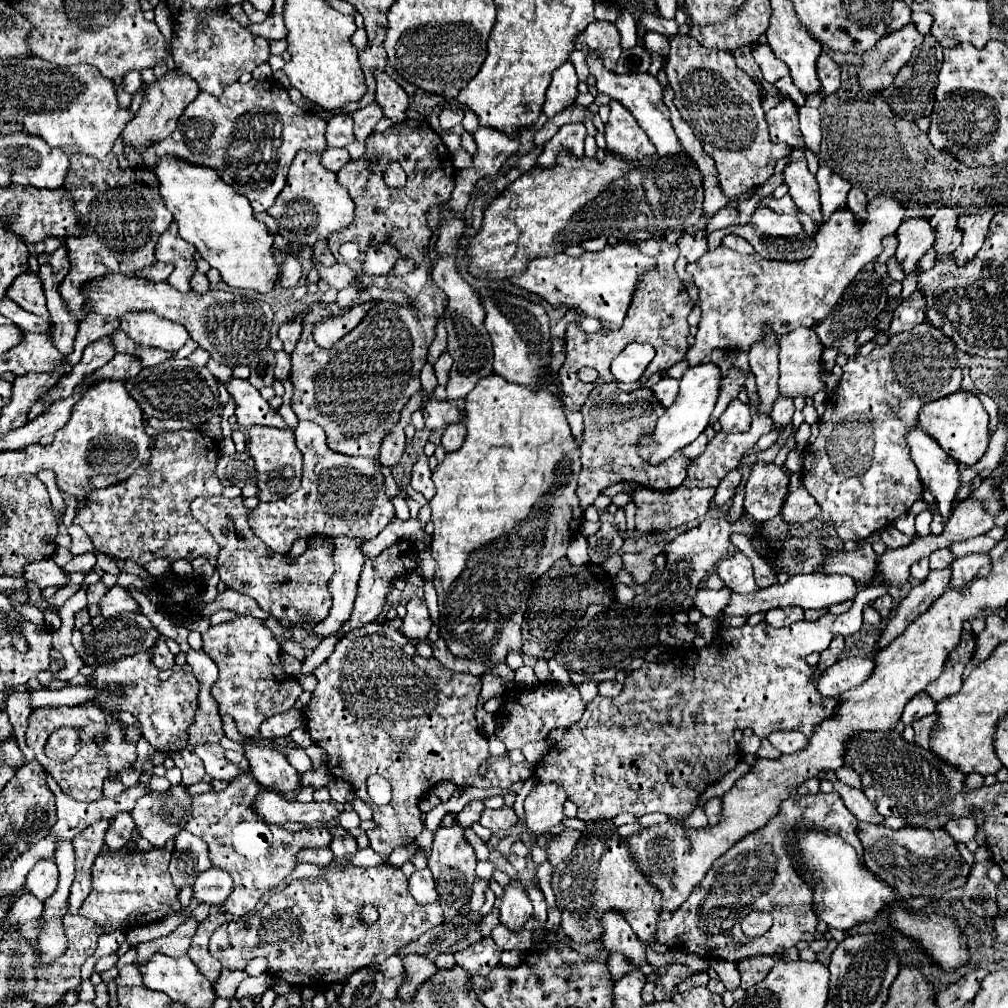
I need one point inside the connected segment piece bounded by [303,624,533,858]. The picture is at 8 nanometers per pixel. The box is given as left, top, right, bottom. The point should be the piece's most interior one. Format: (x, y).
(378, 708)

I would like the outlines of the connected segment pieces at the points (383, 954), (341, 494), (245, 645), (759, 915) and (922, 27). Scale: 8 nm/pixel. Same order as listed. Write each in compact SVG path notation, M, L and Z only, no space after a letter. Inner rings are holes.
M387 862L379 864L379 866L373 866L373 868L359 868L359 866L337 866L335 870L327 870L327 874L323 874L321 878L301 878L301 880L293 880L287 888L283 888L281 892L273 892L269 902L263 906L263 910L259 910L257 914L249 916L249 918L239 918L239 920L233 920L229 924L223 924L219 926L219 930L215 930L215 934L211 936L211 942L209 942L209 950L211 950L211 956L215 956L223 968L229 968L229 970L243 970L243 966L253 960L253 958L259 958L263 956L267 960L267 972L275 974L279 980L285 980L289 986L309 986L309 988L323 988L323 986L333 986L333 984L343 984L355 970L361 970L373 962L385 962L389 956L397 954L397 950L401 950L405 944L417 940L423 932L439 926L443 922L443 908L435 902L435 904L419 904L415 902L415 898L409 894L407 890L407 878L405 874L401 872L401 868L397 866L391 866ZM363 904L373 904L379 912L379 920L371 926L359 922L359 908Z
M299 422L299 426L295 428L295 436L297 436L297 448L303 454L303 462L305 462L301 488L287 498L281 498L277 502L263 502L257 508L253 508L249 512L251 530L271 550L277 550L277 554L287 554L295 540L313 538L315 534L323 534L327 538L335 538L343 534L355 540L375 538L395 518L393 502L385 494L385 476L379 470L379 462L371 458L351 458L351 456L343 456L339 452L329 450L325 444L325 432L315 422Z
M239 616L233 622L223 622L217 626L211 626L205 634L203 634L203 652L217 664L219 668L219 680L213 684L213 698L219 704L219 714L229 714L233 716L233 720L237 722L237 730L247 736L247 738L257 738L259 736L259 726L263 720L267 720L269 716L281 714L291 710L291 706L295 704L297 696L303 692L303 688L299 686L297 680L289 678L279 662L281 656L281 646L277 644L273 632L257 618L253 616Z
M751 912L743 920L743 932L751 938L763 936L771 926L773 926L773 918L767 912Z
M913 10L913 22L915 22L915 28L921 32L921 34L927 34L929 28L931 28L931 16L923 10Z

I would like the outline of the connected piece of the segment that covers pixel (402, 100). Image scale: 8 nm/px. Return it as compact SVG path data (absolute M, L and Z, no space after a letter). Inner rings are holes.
M377 70L373 74L375 74L375 84L377 84L375 102L383 108L383 116L393 120L394 124L406 120L407 94L405 94L405 90L385 72Z

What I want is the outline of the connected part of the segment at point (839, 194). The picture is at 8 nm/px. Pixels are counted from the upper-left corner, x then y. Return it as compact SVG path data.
M821 166L817 172L819 182L819 194L821 194L821 210L823 216L829 218L835 210L847 208L847 194L851 190L851 184L837 176L831 168Z

